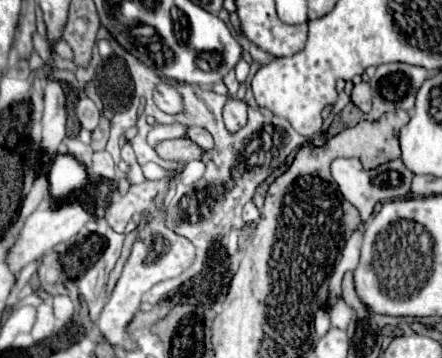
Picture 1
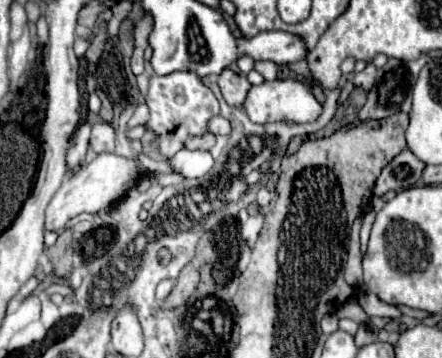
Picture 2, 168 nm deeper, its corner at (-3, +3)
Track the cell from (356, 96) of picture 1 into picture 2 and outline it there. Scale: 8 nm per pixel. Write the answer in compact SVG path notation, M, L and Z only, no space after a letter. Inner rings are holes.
M367 63L367 67L361 71L361 73L355 73L355 87L361 87L365 91L369 91L375 83L375 67L373 63Z

